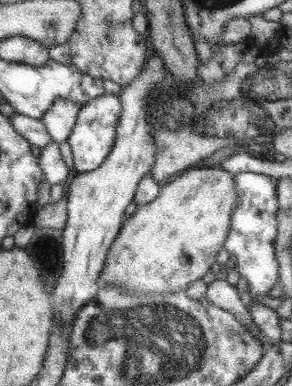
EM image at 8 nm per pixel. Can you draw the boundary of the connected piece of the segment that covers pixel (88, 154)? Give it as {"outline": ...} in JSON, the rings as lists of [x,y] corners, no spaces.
{"outline":[[[106,93],[85,102],[80,107],[76,125],[67,140],[73,160],[72,173],[89,173],[91,170],[98,169],[113,148],[118,113],[121,112],[121,101],[117,96]]]}

